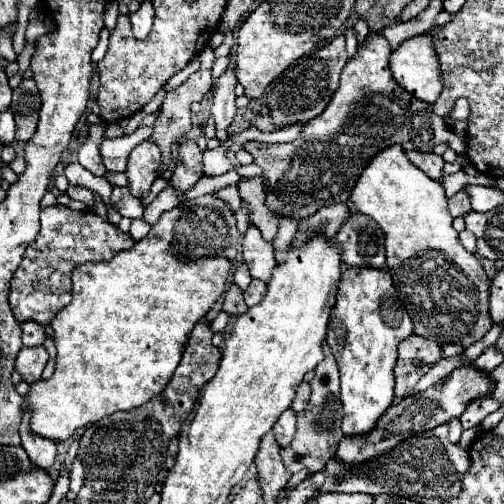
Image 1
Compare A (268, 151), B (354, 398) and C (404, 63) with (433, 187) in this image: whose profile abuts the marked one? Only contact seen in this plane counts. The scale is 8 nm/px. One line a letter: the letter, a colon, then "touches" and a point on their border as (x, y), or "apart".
A: touches (372, 159)
B: touches (400, 299)
C: apart

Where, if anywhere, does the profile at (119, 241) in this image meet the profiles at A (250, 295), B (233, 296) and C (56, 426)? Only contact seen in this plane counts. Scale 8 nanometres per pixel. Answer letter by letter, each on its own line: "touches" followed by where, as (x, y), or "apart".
A: apart
B: apart
C: touches (82, 264)

